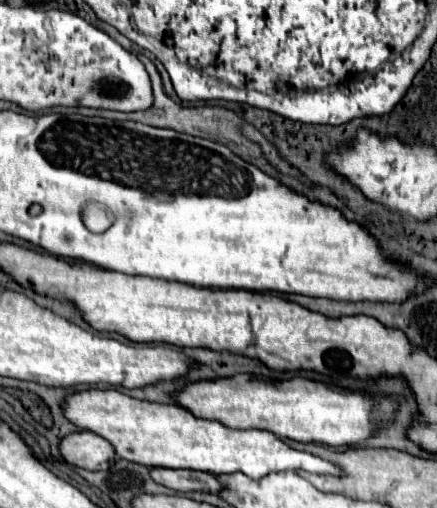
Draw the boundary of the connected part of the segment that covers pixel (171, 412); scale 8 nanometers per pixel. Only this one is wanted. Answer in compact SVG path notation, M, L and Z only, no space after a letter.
M83 390L69 394L61 402L63 416L81 430L103 436L119 458L143 466L191 468L219 474L243 472L261 480L269 472L305 470L311 474L341 474L339 468L313 454L299 452L283 444L275 434L265 430L229 430L219 422L195 418L189 410L173 404L145 402L125 396L117 390Z

